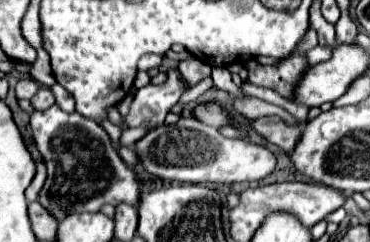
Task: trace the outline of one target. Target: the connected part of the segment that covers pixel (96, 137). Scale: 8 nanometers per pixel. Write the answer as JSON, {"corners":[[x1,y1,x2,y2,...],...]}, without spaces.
{"corners":[[52,105,46,111,32,111,30,127,34,143,48,167,48,177,40,189,38,201,52,217,62,221,70,213,94,213,100,211,104,203,138,205,140,183,136,173,120,159,108,133,98,123,80,113,66,113,58,105]]}

